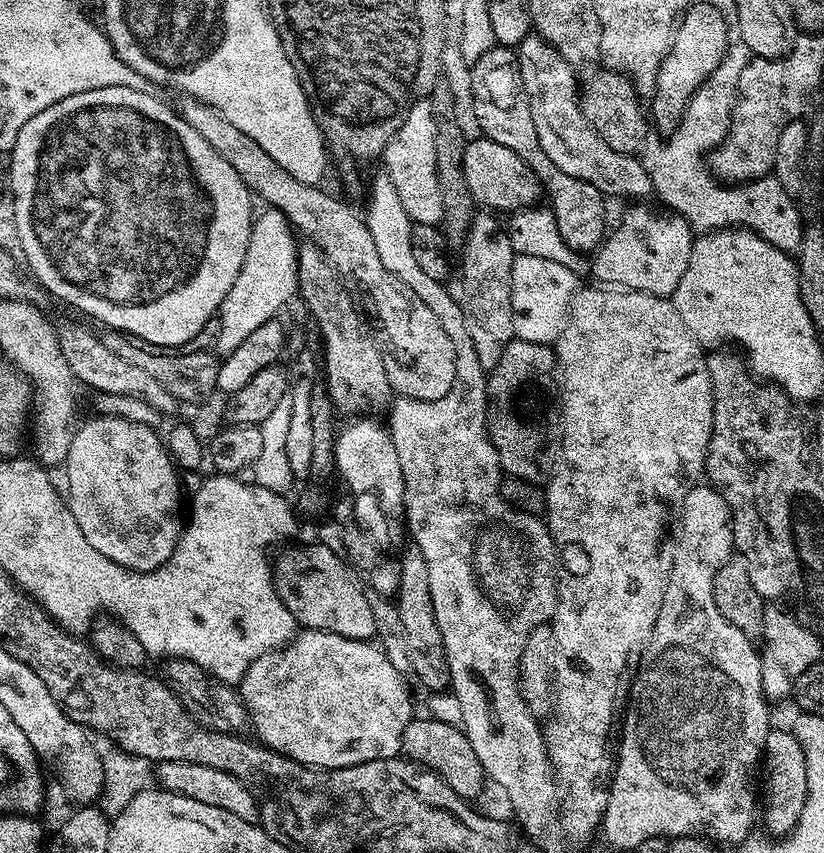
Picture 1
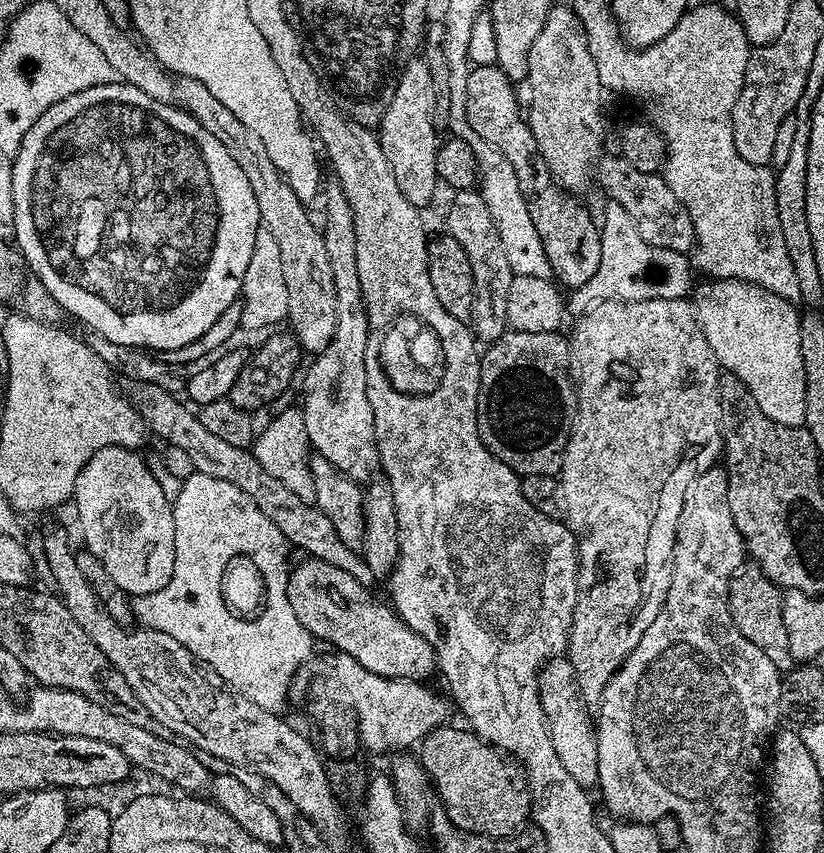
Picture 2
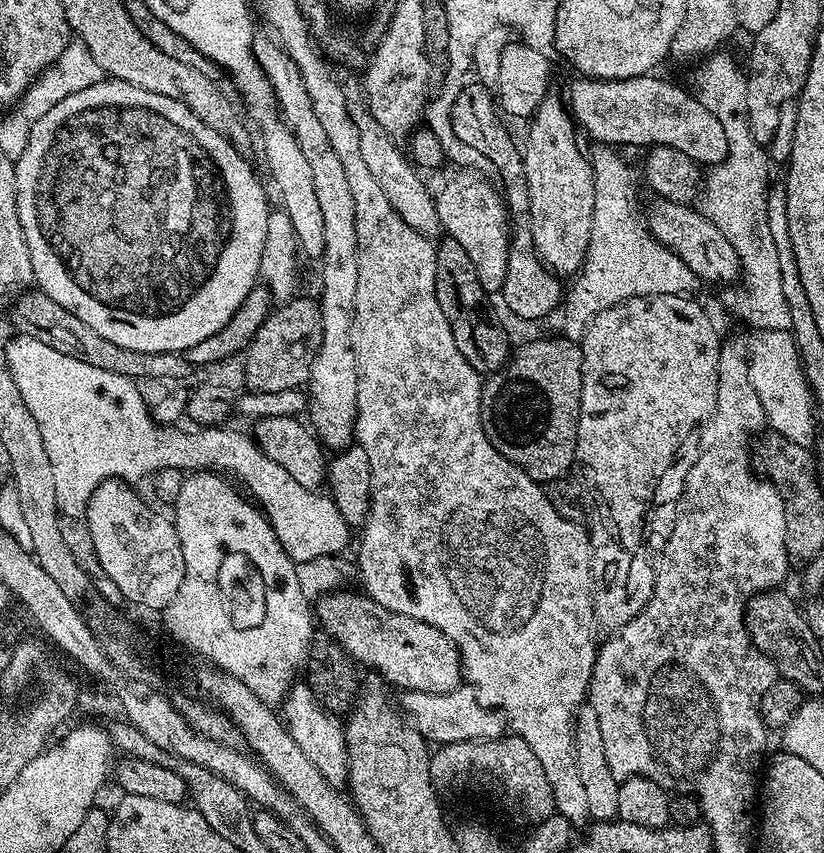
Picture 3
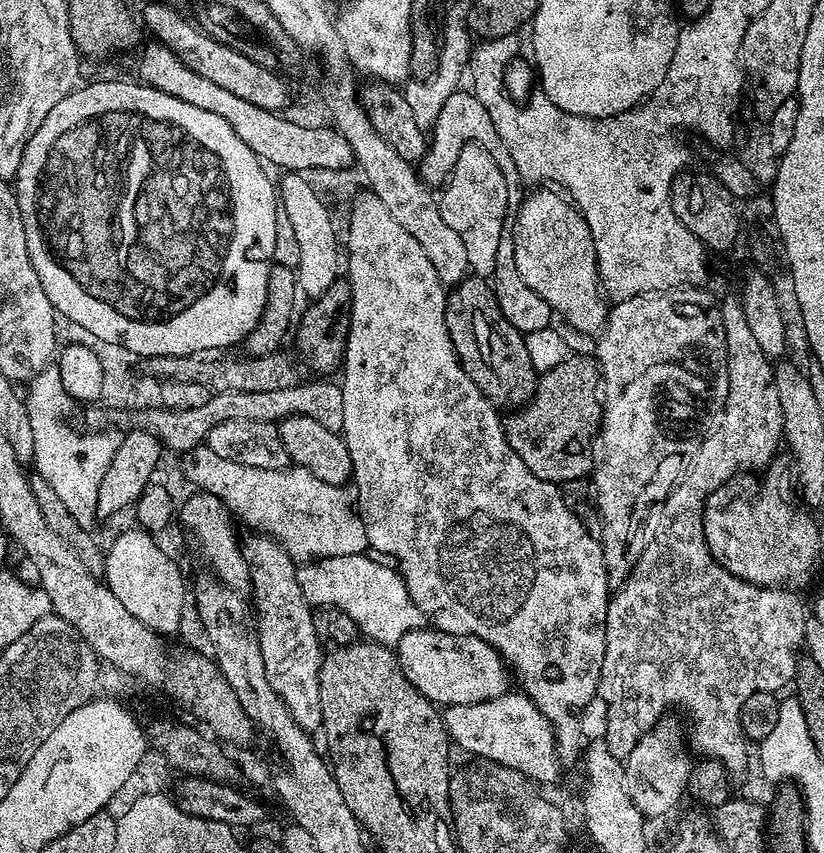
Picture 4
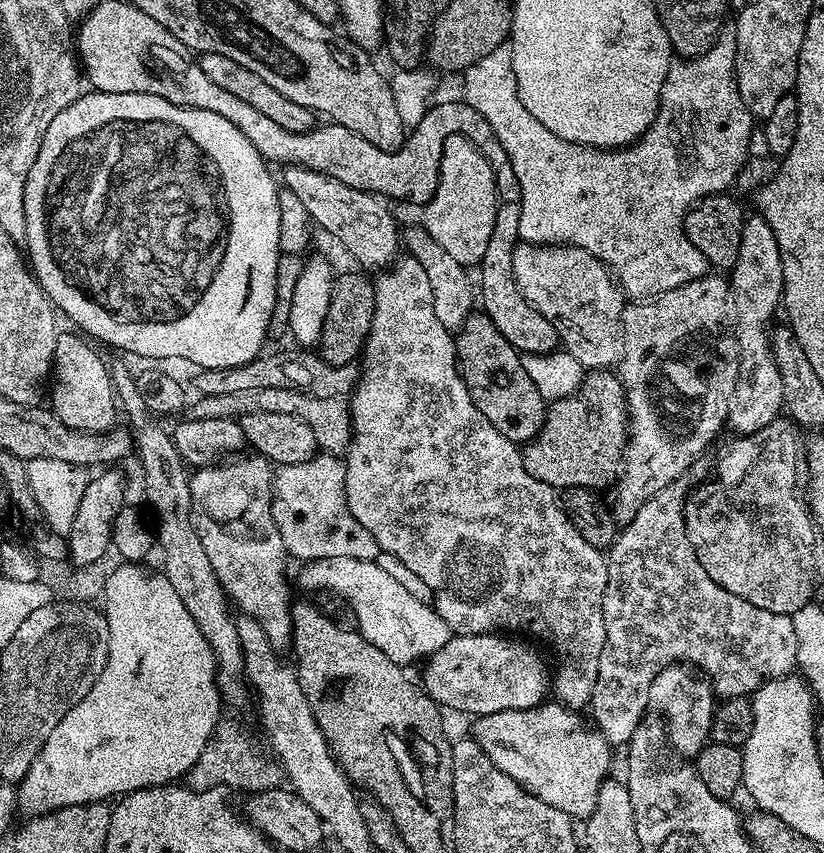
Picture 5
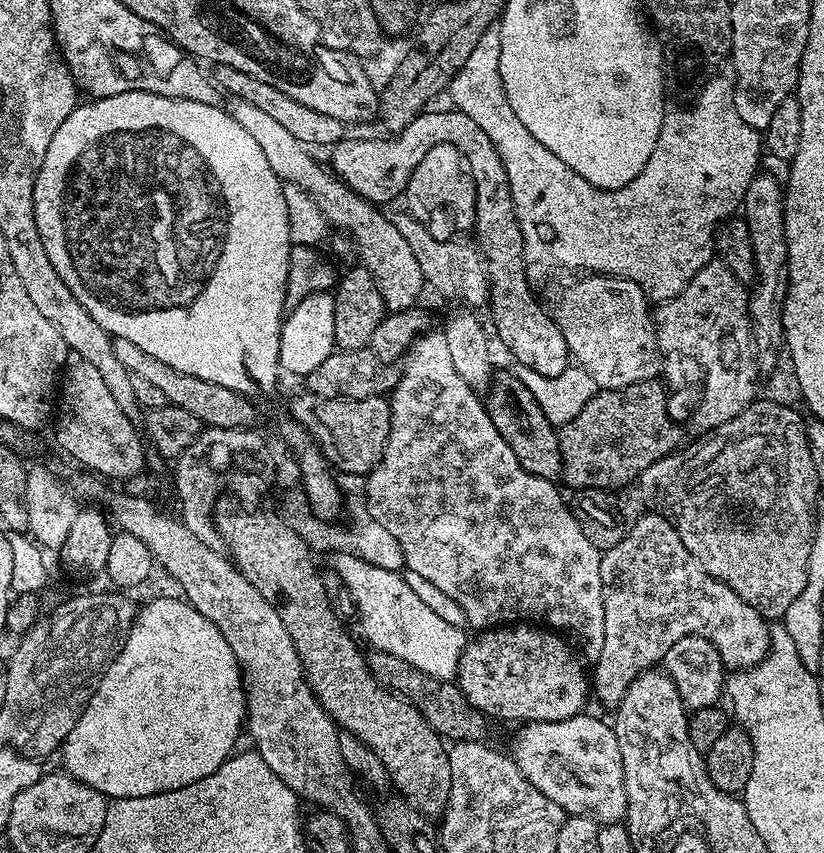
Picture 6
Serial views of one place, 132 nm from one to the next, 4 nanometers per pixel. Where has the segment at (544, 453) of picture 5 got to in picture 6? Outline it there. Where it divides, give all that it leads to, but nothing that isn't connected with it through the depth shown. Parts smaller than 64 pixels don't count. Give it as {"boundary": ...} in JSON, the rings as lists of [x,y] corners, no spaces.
{"boundary":[[[653,378],[651,380],[641,380],[639,384],[631,384],[625,388],[605,388],[597,391],[592,395],[588,402],[582,406],[582,410],[577,416],[567,424],[559,429],[558,435],[560,437],[560,471],[562,473],[563,483],[568,483],[572,490],[579,490],[582,488],[603,488],[605,490],[617,490],[623,484],[639,481],[640,473],[651,466],[654,462],[658,462],[664,456],[671,456],[681,447],[680,441],[681,425],[672,419],[670,411],[670,396],[666,391],[665,385],[659,379]]]}

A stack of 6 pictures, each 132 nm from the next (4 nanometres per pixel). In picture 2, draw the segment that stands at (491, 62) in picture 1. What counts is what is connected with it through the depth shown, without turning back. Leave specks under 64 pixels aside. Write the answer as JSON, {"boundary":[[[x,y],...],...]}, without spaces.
{"boundary":[[[497,63],[475,65],[466,84],[468,121],[479,137],[498,146],[506,154],[507,161],[514,166],[522,194],[529,206],[530,217],[545,246],[552,275],[565,289],[571,290],[590,282],[601,261],[602,242],[598,220],[588,213],[579,195],[561,188],[550,174],[538,150],[538,142],[534,142],[534,134],[522,111],[521,101],[520,104],[516,101],[516,88],[514,81],[503,73]]]}

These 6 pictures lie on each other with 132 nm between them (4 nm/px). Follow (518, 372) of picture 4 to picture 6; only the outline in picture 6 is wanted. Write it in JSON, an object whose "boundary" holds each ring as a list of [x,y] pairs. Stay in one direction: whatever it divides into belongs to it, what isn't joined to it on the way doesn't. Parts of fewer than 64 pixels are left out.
{"boundary":[[[506,370],[500,377],[498,376],[486,389],[486,407],[490,422],[494,422],[494,430],[498,430],[506,446],[514,450],[514,458],[518,458],[522,470],[538,478],[559,481],[562,473],[560,471],[560,437],[557,429],[542,412],[542,407],[535,401],[534,395],[530,394],[530,390],[511,371]]]}

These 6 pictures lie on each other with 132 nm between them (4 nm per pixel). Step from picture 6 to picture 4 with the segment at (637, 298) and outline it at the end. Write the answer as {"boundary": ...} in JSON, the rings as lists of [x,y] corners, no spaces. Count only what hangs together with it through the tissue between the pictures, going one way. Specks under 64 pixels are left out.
{"boundary":[[[540,186],[525,195],[514,220],[514,266],[518,266],[518,274],[529,292],[542,297],[553,313],[574,329],[592,335],[599,333],[608,321],[610,304],[601,289],[594,238],[580,209],[563,191]]]}

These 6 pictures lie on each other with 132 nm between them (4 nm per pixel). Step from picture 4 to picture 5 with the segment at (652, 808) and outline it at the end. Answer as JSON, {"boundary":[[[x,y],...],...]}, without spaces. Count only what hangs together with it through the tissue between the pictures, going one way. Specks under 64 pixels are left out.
{"boundary":[[[683,663],[664,668],[650,686],[648,703],[664,715],[662,724],[666,729],[667,743],[668,740],[672,743],[672,748],[678,755],[694,758],[710,742],[712,714],[718,707],[718,700],[711,683],[699,671]]]}

